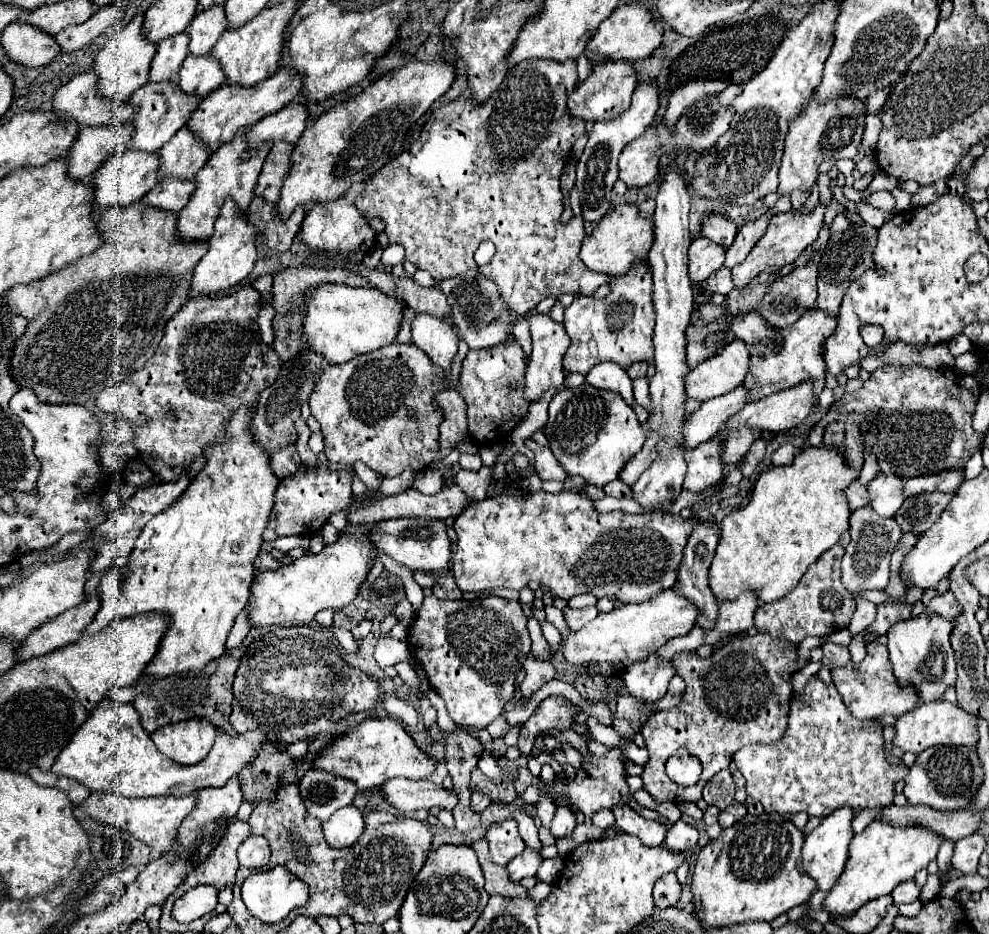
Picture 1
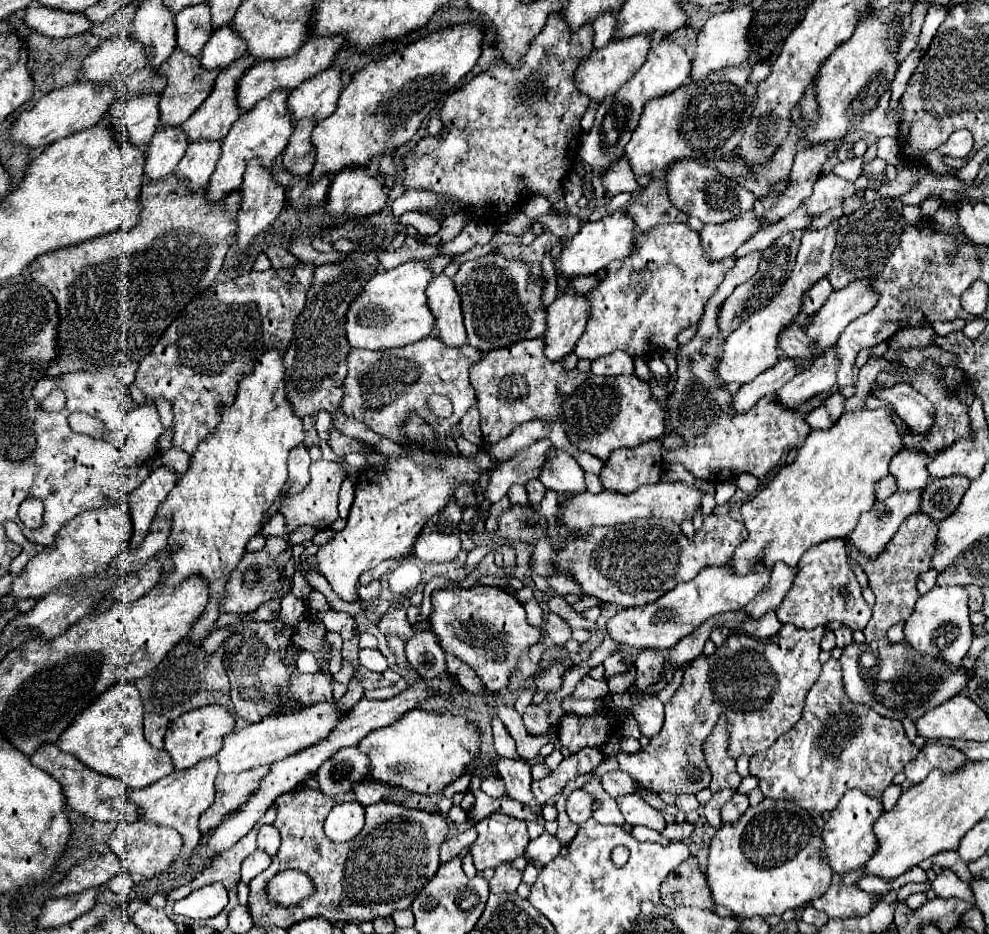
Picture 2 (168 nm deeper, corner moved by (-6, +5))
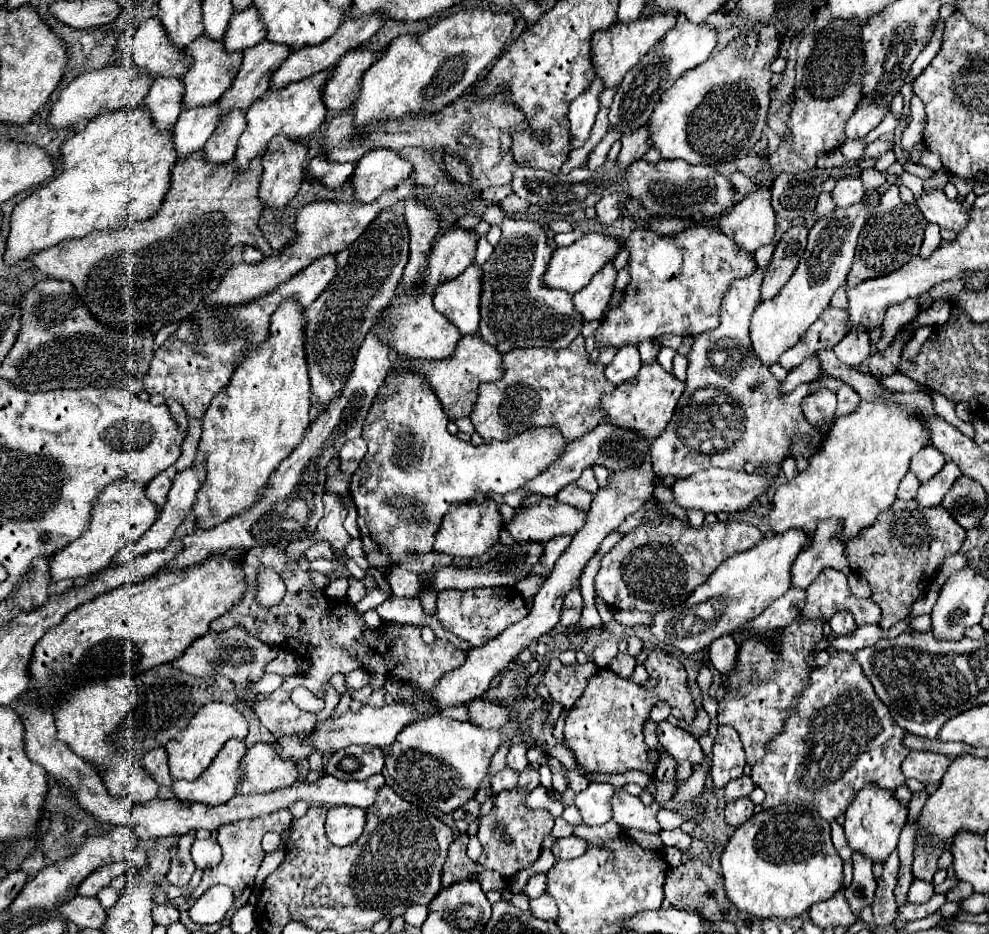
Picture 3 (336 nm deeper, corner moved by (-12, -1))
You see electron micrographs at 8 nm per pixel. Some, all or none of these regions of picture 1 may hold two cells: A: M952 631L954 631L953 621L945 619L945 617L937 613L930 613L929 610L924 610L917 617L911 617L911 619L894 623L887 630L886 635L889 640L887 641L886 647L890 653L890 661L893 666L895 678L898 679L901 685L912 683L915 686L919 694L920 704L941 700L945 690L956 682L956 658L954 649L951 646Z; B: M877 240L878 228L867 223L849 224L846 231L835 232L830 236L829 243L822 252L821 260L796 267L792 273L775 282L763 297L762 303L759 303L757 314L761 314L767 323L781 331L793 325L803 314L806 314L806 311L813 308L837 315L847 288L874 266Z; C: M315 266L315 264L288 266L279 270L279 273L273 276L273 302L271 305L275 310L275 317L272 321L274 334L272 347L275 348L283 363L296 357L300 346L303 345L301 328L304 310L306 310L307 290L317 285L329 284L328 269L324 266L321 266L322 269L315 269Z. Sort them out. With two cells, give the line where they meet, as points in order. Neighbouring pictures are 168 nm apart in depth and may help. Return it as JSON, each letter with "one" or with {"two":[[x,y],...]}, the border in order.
{"A":"one","B":{"two":[[816,263],[817,285],[816,307]]},"C":"one"}

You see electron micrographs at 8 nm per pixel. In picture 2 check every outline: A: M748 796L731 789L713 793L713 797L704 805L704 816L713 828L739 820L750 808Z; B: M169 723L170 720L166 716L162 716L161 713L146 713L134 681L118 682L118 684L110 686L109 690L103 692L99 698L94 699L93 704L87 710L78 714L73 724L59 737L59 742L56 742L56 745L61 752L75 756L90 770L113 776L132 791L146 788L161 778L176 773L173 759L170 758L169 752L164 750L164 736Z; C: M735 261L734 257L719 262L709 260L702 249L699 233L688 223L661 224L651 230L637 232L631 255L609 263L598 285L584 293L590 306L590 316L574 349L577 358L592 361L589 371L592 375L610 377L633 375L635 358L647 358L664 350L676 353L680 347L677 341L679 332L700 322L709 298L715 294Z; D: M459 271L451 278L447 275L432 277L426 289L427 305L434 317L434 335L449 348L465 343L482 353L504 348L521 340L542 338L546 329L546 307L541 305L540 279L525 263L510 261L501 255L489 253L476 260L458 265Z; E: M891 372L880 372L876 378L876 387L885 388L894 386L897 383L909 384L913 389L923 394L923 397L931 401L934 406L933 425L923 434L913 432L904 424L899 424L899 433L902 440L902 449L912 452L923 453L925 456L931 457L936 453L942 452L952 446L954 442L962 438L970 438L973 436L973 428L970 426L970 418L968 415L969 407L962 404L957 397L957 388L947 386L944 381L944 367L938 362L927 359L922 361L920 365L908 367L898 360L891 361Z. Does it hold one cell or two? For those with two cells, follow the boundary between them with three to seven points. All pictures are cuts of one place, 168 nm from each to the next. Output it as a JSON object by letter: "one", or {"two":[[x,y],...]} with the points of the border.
{"A":{"two":[[734,791],[720,808],[719,816],[722,823]]},"B":{"two":[[146,713],[143,716],[143,736],[155,747],[163,749]]},"C":{"two":[[634,358],[625,351],[615,350],[611,353],[600,355],[592,361]]},"D":{"two":[[452,278],[454,290],[460,301],[466,340],[468,342]]},"E":"one"}

